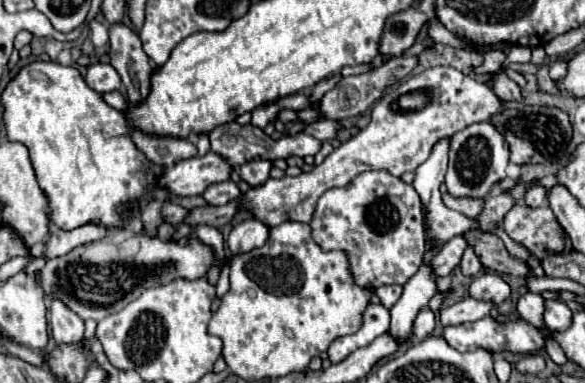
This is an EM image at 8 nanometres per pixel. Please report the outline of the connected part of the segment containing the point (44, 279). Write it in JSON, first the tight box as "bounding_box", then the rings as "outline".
{"bounding_box":[39,229,227,321],"outline":[[[131,229],[111,233],[101,241],[81,245],[65,257],[55,257],[39,269],[39,285],[47,297],[57,297],[81,319],[101,321],[107,315],[121,311],[153,285],[167,285],[177,277],[195,281],[209,273],[211,267],[223,269],[227,257],[217,257],[215,251],[201,243],[195,235],[163,241],[157,235],[141,235]]]}

